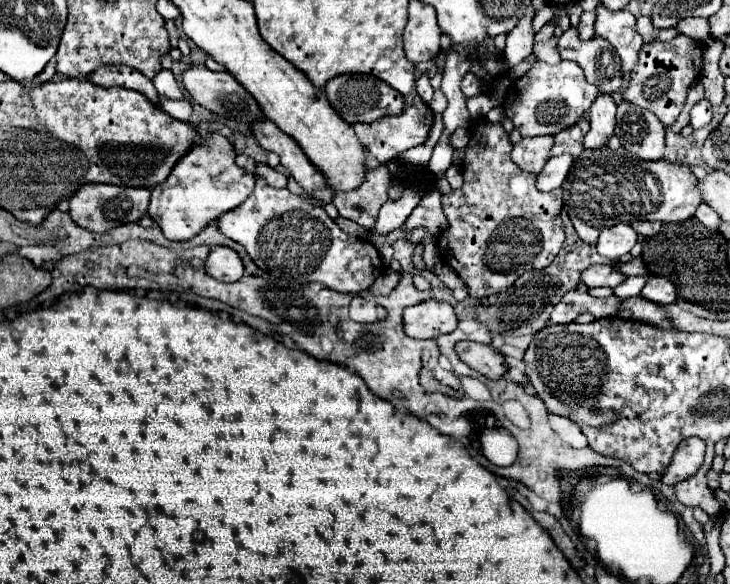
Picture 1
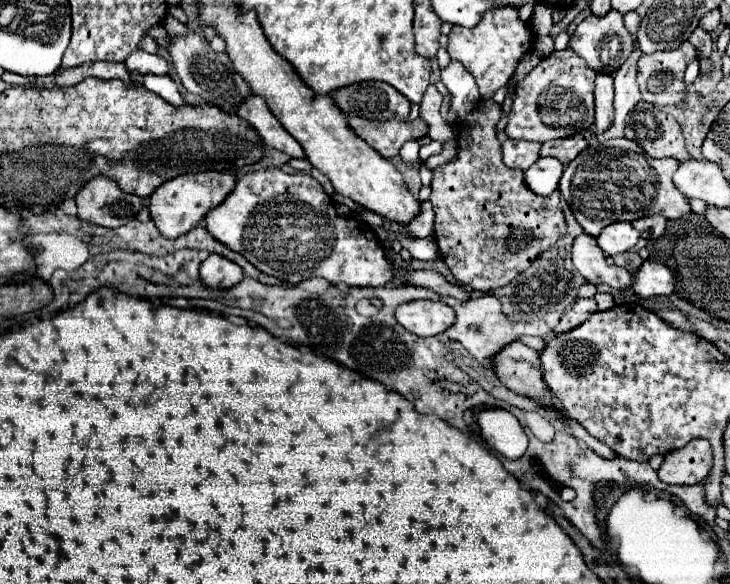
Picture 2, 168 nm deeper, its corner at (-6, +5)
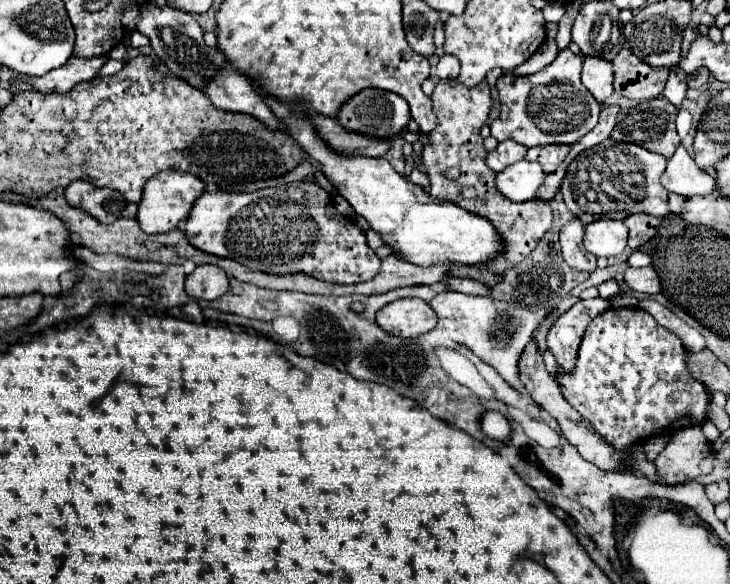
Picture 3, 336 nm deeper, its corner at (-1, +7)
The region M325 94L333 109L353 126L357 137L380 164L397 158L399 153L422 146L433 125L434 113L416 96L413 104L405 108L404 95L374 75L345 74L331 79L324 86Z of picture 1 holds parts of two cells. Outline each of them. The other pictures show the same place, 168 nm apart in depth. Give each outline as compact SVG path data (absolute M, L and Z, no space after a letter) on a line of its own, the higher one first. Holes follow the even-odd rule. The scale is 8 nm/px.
M345 74L331 79L324 86L325 94L333 109L351 126L357 123L373 123L383 116L398 116L403 113L404 95L374 75Z
M416 96L413 99L413 104L404 108L401 115L383 116L377 119L377 121L373 121L373 123L357 123L352 126L364 148L380 164L386 164L390 160L397 158L399 153L404 153L414 147L422 146L429 136L429 130L433 125L433 118L434 113L431 108L419 96Z

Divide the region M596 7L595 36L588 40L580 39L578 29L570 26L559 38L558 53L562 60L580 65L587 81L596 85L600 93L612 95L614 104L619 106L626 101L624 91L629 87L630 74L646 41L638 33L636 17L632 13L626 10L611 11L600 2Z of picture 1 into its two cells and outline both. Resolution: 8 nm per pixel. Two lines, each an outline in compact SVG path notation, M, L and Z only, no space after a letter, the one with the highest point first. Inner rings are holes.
M600 2L596 7L595 36L609 41L621 61L622 85L612 94L614 104L619 106L626 101L624 91L629 87L630 74L646 41L638 33L636 17L632 13L626 10L611 11Z
M570 26L559 38L558 50L562 60L581 66L587 81L596 85L600 93L612 95L622 85L621 61L606 39L580 39L578 29Z

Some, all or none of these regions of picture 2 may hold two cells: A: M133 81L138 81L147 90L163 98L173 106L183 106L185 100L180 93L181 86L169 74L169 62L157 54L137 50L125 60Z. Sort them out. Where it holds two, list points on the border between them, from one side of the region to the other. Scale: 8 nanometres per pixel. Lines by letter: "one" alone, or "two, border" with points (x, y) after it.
A: two, border (130, 71), (149, 73), (167, 75)

